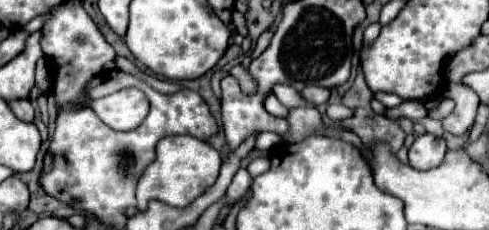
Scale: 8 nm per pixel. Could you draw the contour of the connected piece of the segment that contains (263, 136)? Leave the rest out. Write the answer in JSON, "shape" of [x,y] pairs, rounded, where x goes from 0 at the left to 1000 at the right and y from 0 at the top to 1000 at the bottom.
{"shape":[[[532,578],[524,596],[524,630],[519,648],[556,648],[560,630],[573,622],[573,596],[564,578]]]}

